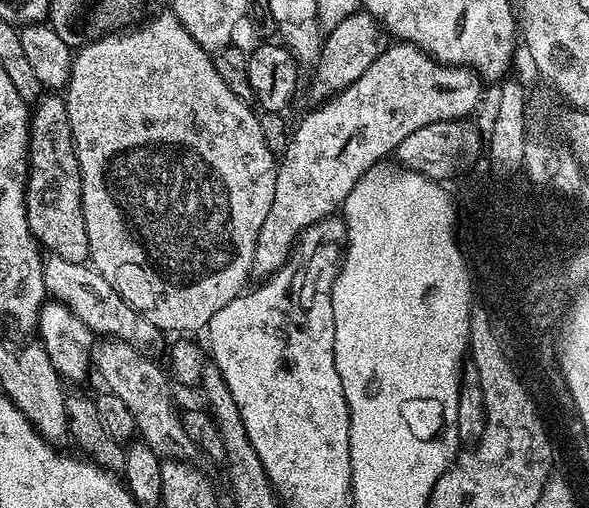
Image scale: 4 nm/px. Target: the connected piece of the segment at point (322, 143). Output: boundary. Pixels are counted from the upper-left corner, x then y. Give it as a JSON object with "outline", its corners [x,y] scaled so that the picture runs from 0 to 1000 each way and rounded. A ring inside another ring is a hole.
{"outline":[[[672,81],[660,89],[621,136],[615,152],[564,193],[531,209],[531,219],[494,260],[489,289],[474,307],[465,356],[465,398],[445,451],[438,451],[436,480],[426,539],[458,545],[492,506],[503,470],[540,435],[559,429],[564,415],[579,406],[584,390],[608,364],[608,356],[632,329],[667,303],[677,281],[688,278],[720,246],[764,234],[793,232],[810,211],[818,191],[822,159],[813,146],[791,128],[759,126],[740,118],[705,85]]]}

